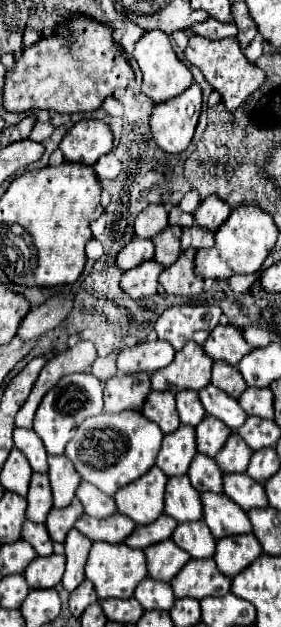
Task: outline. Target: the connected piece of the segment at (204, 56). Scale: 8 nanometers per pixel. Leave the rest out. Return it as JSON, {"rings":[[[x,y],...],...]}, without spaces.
{"rings":[[[191,35],[189,37],[189,45],[185,49],[185,57],[191,65],[195,65],[207,79],[207,83],[219,91],[223,105],[229,111],[235,111],[241,103],[245,103],[245,99],[255,93],[261,83],[265,81],[265,73],[247,61],[247,57],[243,55],[237,39],[219,39],[219,41],[211,41],[207,37],[201,35]]]}

